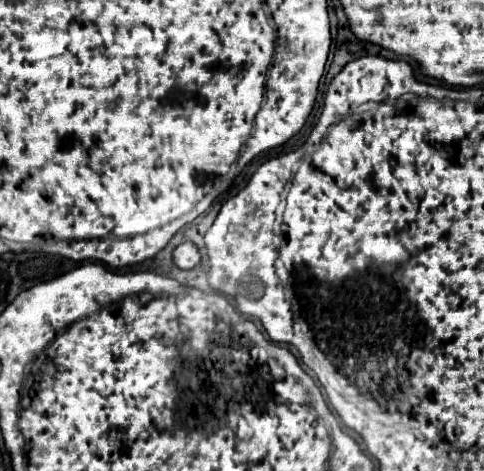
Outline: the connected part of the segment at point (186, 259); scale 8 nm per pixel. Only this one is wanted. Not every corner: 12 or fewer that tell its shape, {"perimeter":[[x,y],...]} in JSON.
{"perimeter":[[187,241],[173,251],[179,269],[201,261],[197,247]]}

